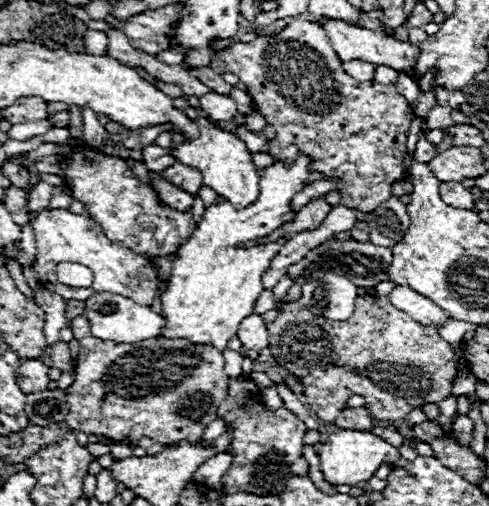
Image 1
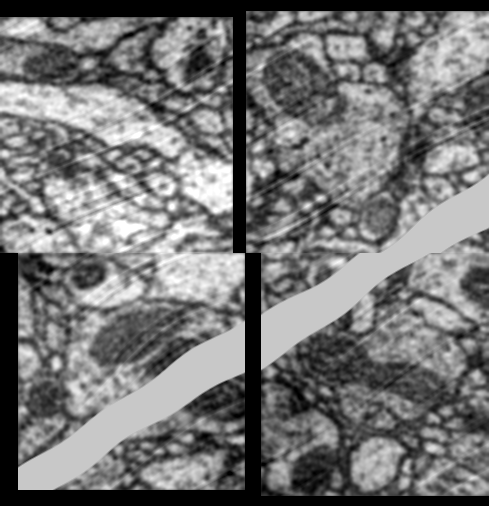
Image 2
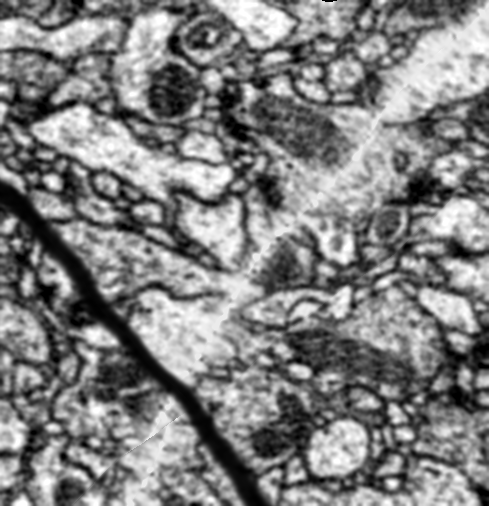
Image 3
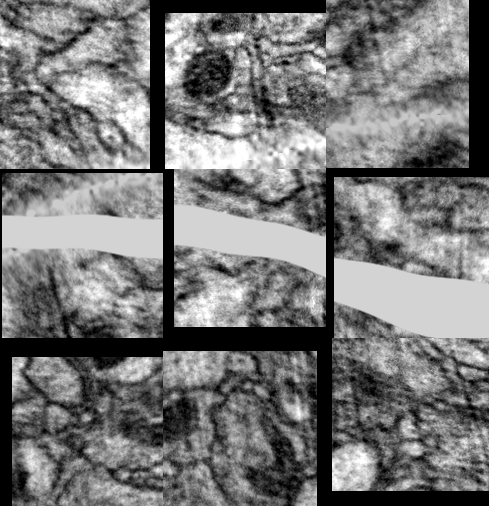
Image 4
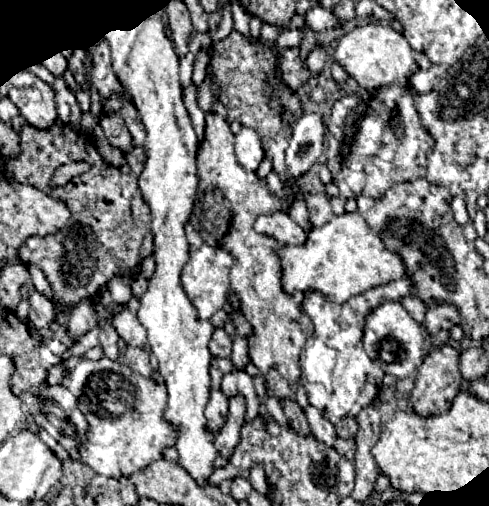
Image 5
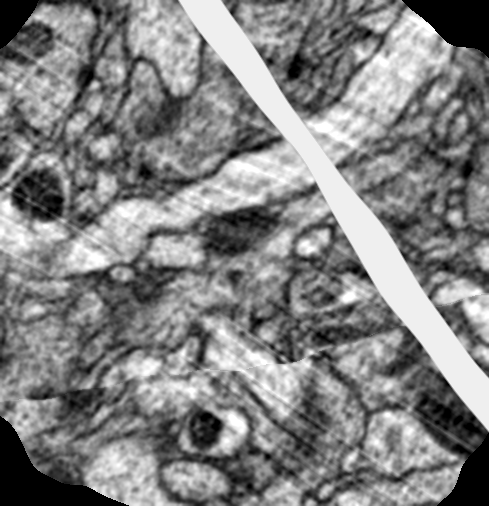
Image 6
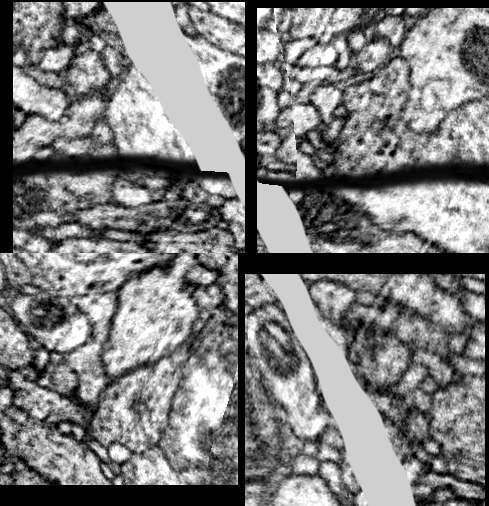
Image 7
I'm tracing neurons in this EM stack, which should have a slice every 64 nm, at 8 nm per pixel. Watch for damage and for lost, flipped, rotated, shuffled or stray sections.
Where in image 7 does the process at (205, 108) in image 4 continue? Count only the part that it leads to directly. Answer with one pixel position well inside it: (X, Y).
(267, 144)

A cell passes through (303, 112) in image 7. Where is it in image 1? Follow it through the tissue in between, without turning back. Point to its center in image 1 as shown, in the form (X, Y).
(221, 108)

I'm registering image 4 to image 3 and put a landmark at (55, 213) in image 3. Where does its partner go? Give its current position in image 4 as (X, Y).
(65, 159)

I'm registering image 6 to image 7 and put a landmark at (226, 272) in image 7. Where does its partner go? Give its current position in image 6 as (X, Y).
(251, 302)

